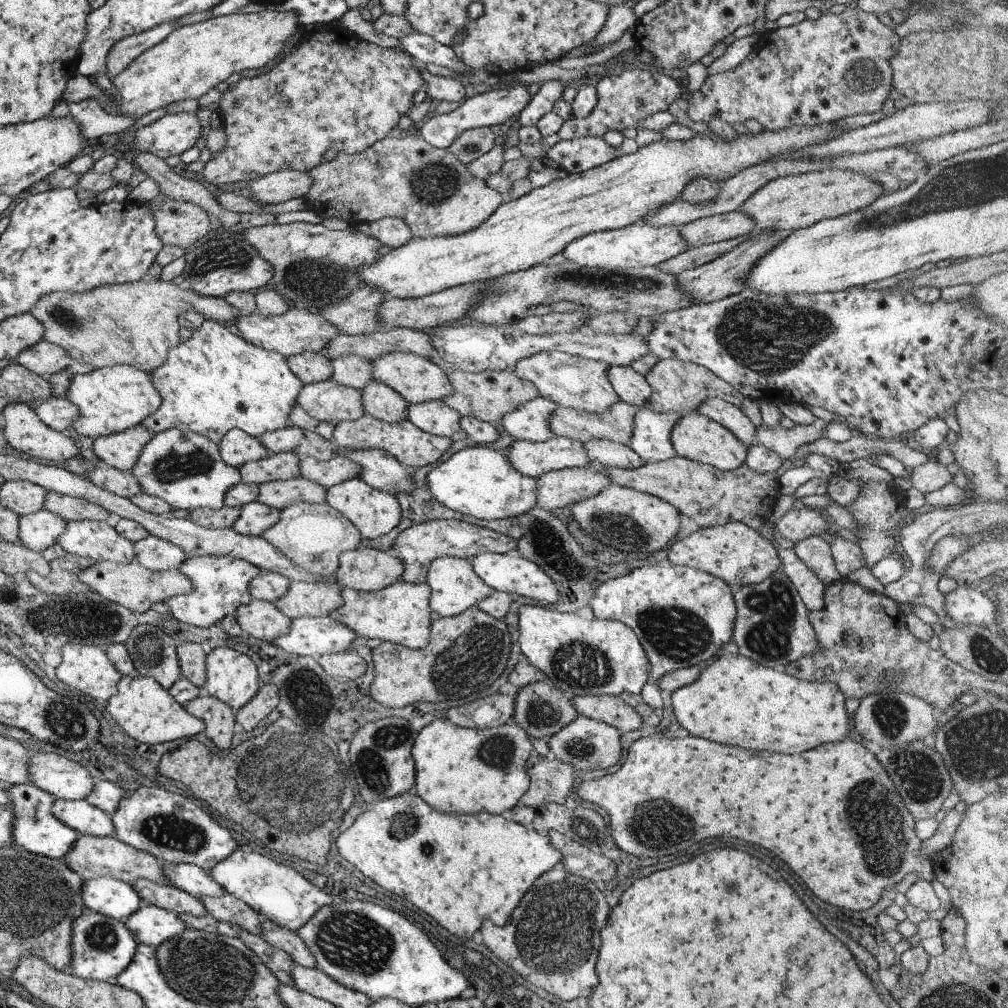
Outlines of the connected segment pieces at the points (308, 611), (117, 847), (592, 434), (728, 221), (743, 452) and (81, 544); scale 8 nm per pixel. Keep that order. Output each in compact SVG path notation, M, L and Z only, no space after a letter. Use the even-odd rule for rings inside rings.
M324 579L316 583L291 581L289 591L274 604L292 621L302 617L325 617L342 606L340 590L336 584L326 584Z
M79 834L69 852L66 853L63 862L68 865L70 870L78 874L83 881L88 878L112 877L130 884L140 879L146 879L158 884L170 885L167 878L163 876L163 861L146 851L124 844L112 835L97 837Z
M624 401L615 402L601 413L587 413L570 407L558 407L550 417L550 428L556 437L566 437L587 443L592 439L608 439L628 445L634 430L634 417L638 409Z
M740 209L702 217L680 228L681 235L689 244L689 249L750 235L755 230L754 219Z
M690 411L674 425L671 432L671 443L676 454L681 457L715 466L721 471L731 471L745 463L748 448L737 437L719 422L701 415L698 411Z
M70 521L66 530L57 538L59 544L66 552L80 556L93 562L112 561L115 563L131 563L136 560L134 543L124 538L118 531L108 525L106 521Z

